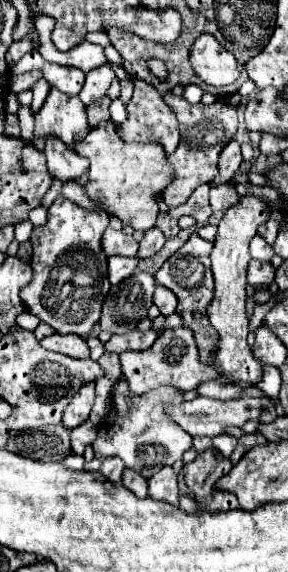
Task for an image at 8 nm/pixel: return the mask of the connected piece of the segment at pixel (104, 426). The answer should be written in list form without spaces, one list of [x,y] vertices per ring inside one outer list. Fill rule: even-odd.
[[[120,379],[120,385],[116,385],[112,401],[112,411],[100,423],[98,437],[92,443],[98,459],[106,459],[108,455],[120,457],[126,469],[138,471],[148,479],[162,467],[172,467],[174,461],[182,459],[182,453],[192,447],[192,437],[188,437],[188,433],[184,433],[178,425],[172,425],[168,417],[164,417],[164,409],[160,409],[160,401],[184,401],[178,389],[160,387],[152,393],[146,393],[144,397],[134,397],[132,393],[128,393],[126,381]],[[128,395],[132,397],[132,407],[126,403]]]

